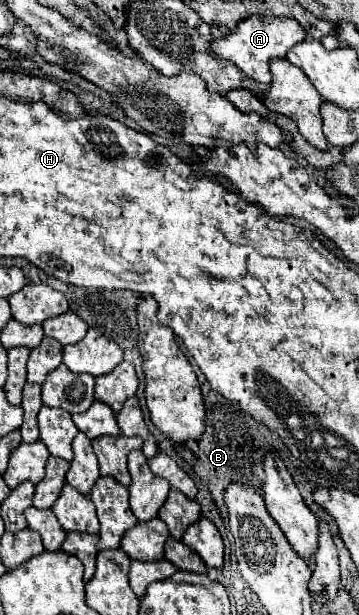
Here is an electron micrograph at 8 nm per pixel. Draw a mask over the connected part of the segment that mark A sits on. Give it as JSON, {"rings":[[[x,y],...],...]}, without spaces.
{"rings":[[[251,16],[243,22],[237,24],[237,28],[225,36],[223,40],[215,40],[211,44],[211,50],[239,66],[251,80],[261,82],[261,84],[271,84],[271,72],[269,72],[269,62],[273,58],[283,58],[289,48],[305,40],[305,30],[301,24],[293,18],[267,18],[267,16]]]}

